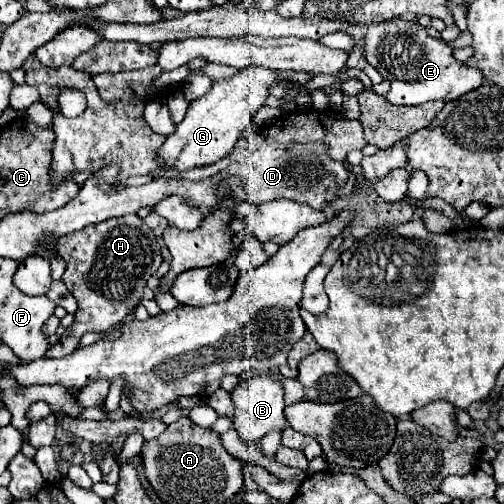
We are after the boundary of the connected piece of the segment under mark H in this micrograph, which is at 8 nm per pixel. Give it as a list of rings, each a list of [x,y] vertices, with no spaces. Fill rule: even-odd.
[[[138,215],[106,219],[72,233],[72,237],[56,241],[56,251],[66,261],[62,281],[78,301],[78,311],[74,313],[74,323],[67,327],[66,336],[52,345],[44,357],[54,359],[69,355],[79,347],[84,333],[106,331],[108,327],[122,323],[124,317],[142,301],[146,281],[160,267],[160,249],[162,247],[152,229]]]

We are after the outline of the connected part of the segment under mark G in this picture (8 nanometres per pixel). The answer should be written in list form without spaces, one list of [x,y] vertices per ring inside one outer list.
[[[248,67],[238,71],[228,81],[212,83],[210,91],[196,101],[190,103],[188,113],[176,131],[166,139],[160,149],[160,157],[172,171],[188,171],[194,167],[202,167],[214,163],[230,153],[234,143],[238,141],[244,127],[252,121],[256,111],[264,105],[266,97],[270,95],[270,87],[276,85],[276,71]]]

